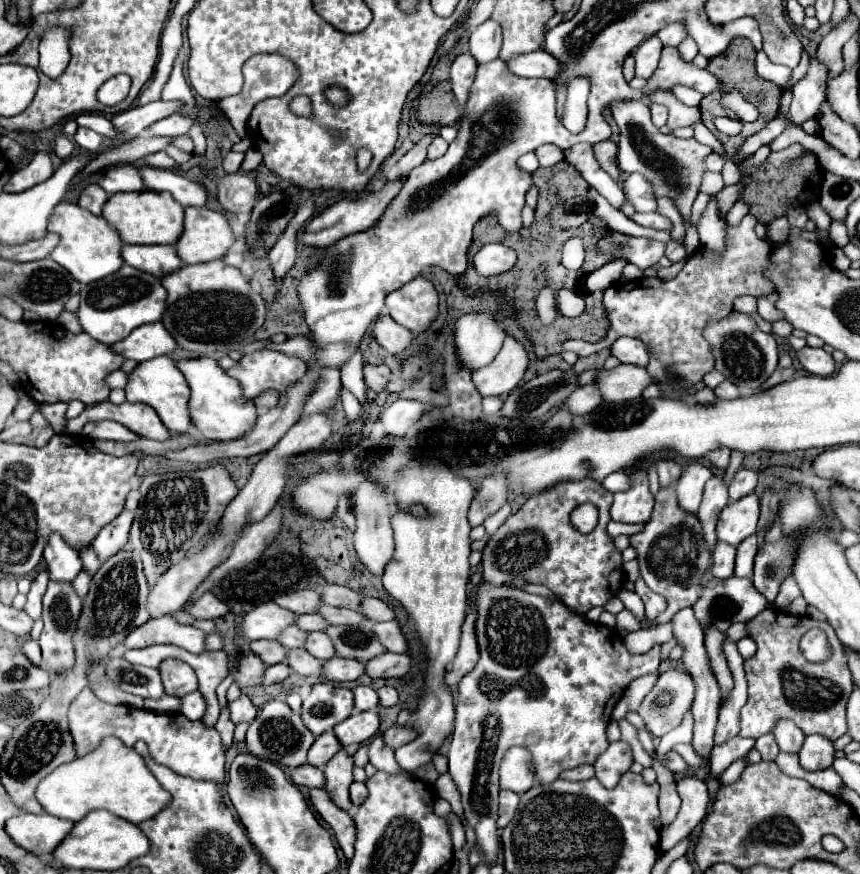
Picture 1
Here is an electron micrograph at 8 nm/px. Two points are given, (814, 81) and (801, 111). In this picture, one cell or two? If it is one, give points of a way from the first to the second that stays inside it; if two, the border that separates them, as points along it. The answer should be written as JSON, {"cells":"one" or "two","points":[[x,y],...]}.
{"cells":"one","points":[[802,111]]}

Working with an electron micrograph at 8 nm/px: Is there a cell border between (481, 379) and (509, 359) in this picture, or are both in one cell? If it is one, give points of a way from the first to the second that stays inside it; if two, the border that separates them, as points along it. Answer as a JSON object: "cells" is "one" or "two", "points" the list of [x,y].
{"cells":"one","points":[[494,371]]}

